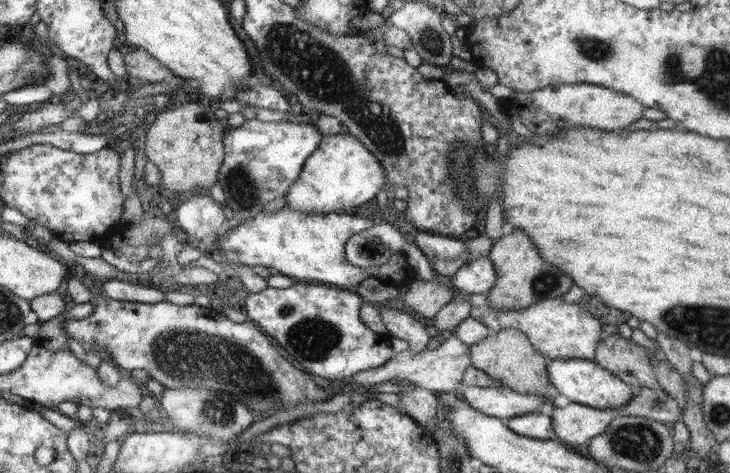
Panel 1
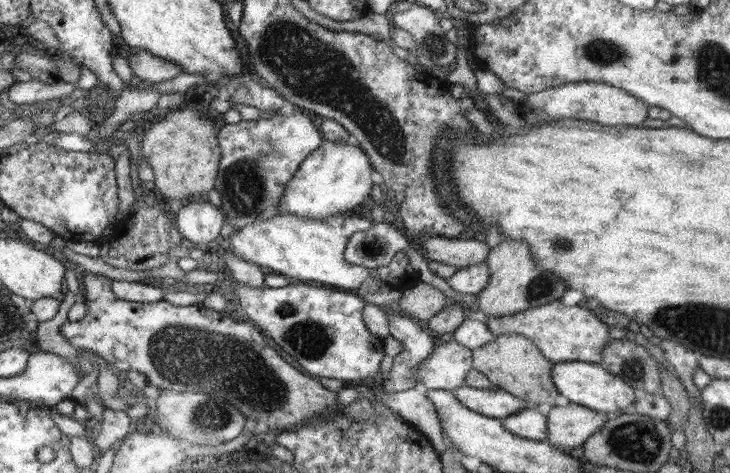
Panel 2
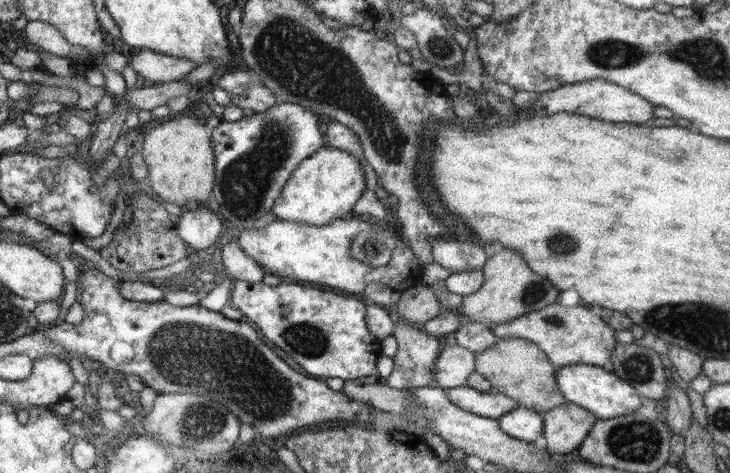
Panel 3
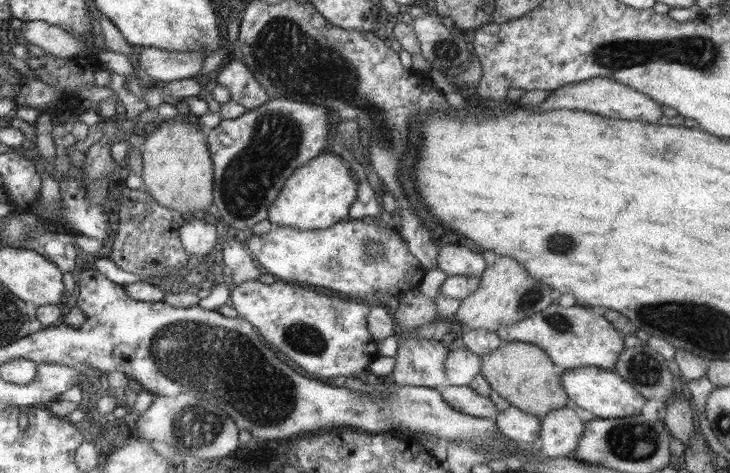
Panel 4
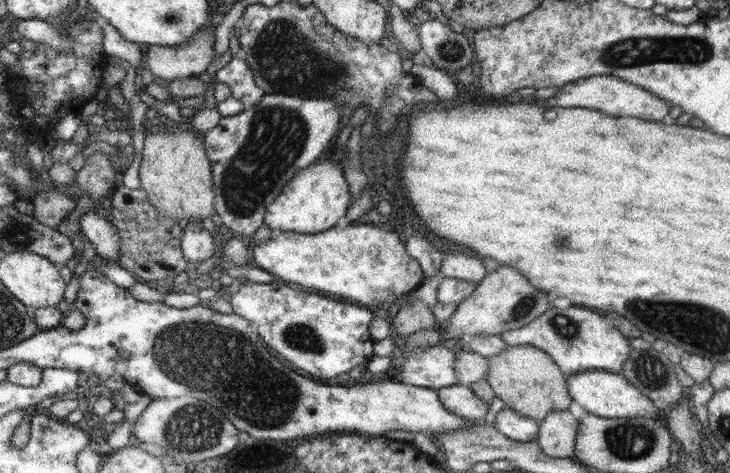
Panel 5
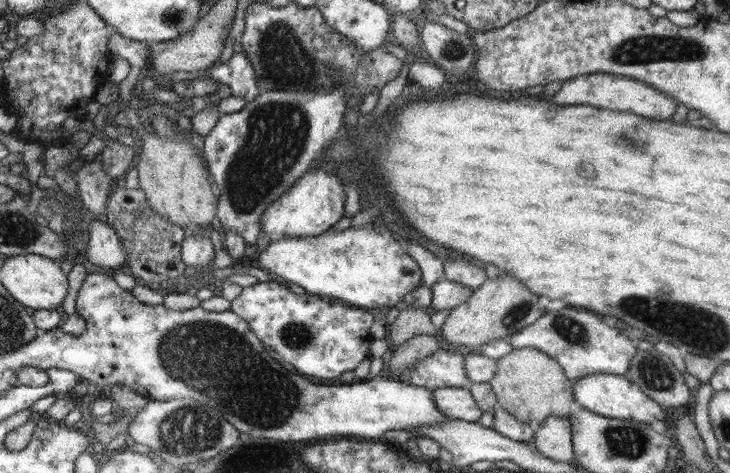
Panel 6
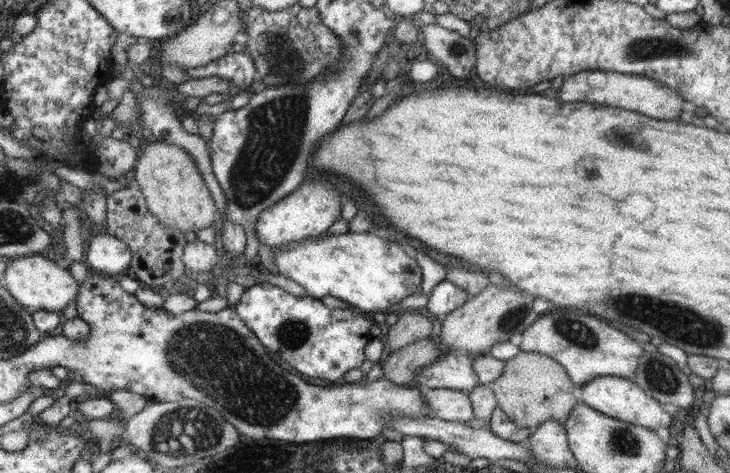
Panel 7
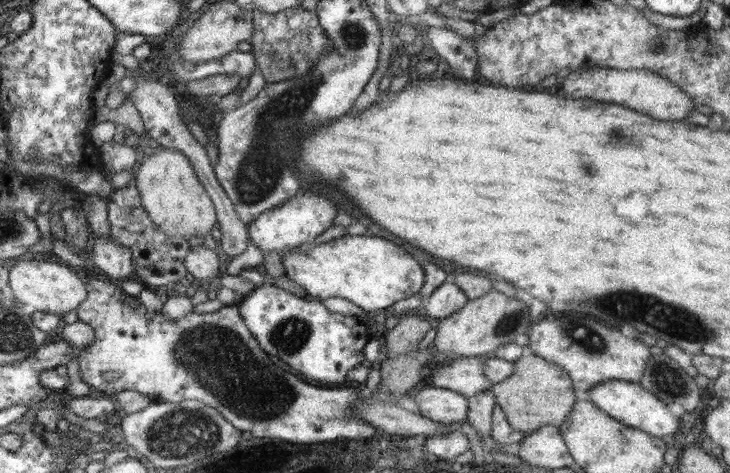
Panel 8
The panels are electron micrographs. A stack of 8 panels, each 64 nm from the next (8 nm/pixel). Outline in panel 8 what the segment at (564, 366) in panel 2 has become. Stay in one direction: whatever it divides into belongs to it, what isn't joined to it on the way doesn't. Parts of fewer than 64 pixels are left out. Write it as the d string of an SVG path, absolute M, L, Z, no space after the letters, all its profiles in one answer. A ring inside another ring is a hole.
M624 380L606 381L606 383L591 388L584 397L596 403L616 420L623 421L625 425L638 428L656 438L672 441L673 434L676 434L680 428L680 418L668 409L663 400L660 400L655 393L648 392L648 389L640 383L630 383Z

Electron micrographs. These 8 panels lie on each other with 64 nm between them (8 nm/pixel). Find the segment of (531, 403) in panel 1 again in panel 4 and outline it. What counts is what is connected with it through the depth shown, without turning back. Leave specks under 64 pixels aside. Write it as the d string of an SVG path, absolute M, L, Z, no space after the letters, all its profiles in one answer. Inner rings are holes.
M444 385L439 391L443 399L458 412L486 419L494 418L499 412L490 397L480 396L470 386Z

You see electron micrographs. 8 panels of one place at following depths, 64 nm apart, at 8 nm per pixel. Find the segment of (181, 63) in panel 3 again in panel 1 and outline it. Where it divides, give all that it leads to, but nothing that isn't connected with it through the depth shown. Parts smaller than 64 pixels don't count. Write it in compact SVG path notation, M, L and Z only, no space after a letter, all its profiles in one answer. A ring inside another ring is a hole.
M136 49L133 52L123 56L127 68L127 77L140 78L148 83L162 82L166 77L172 77L173 72L164 66L159 60L156 60L144 49Z

